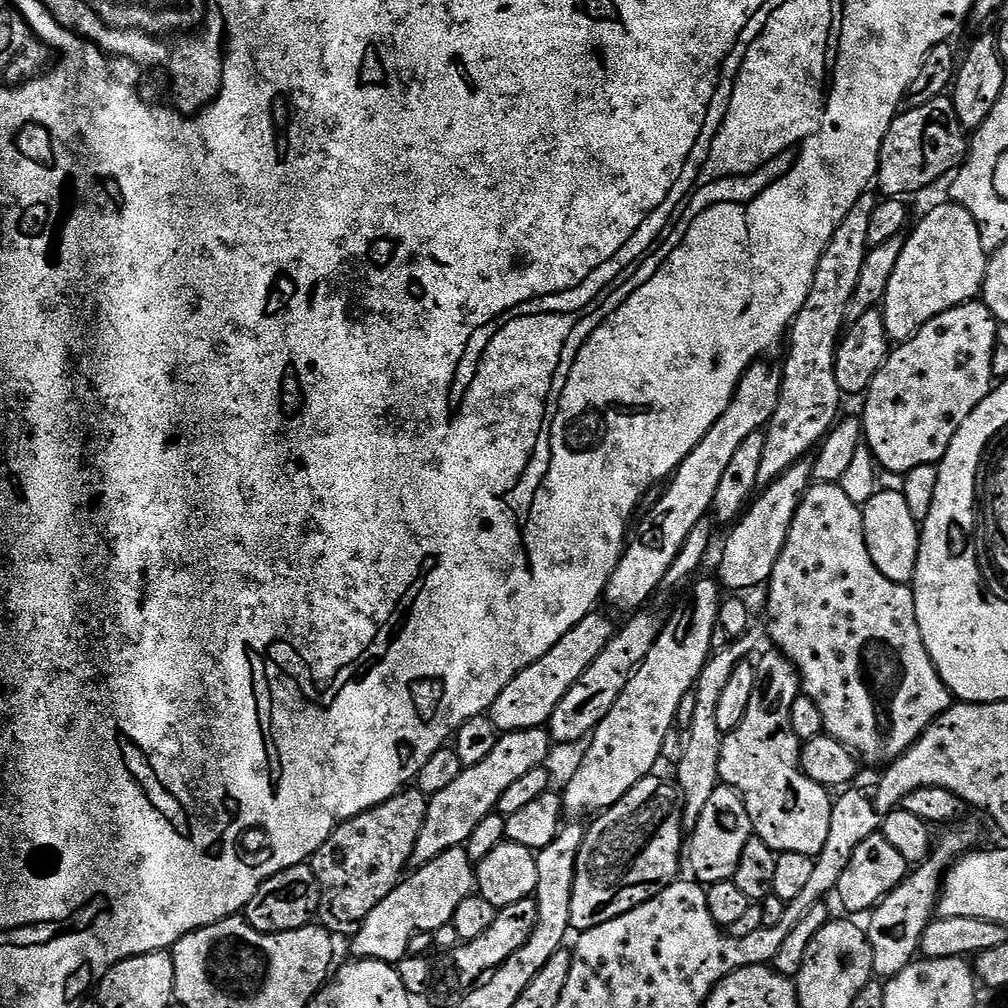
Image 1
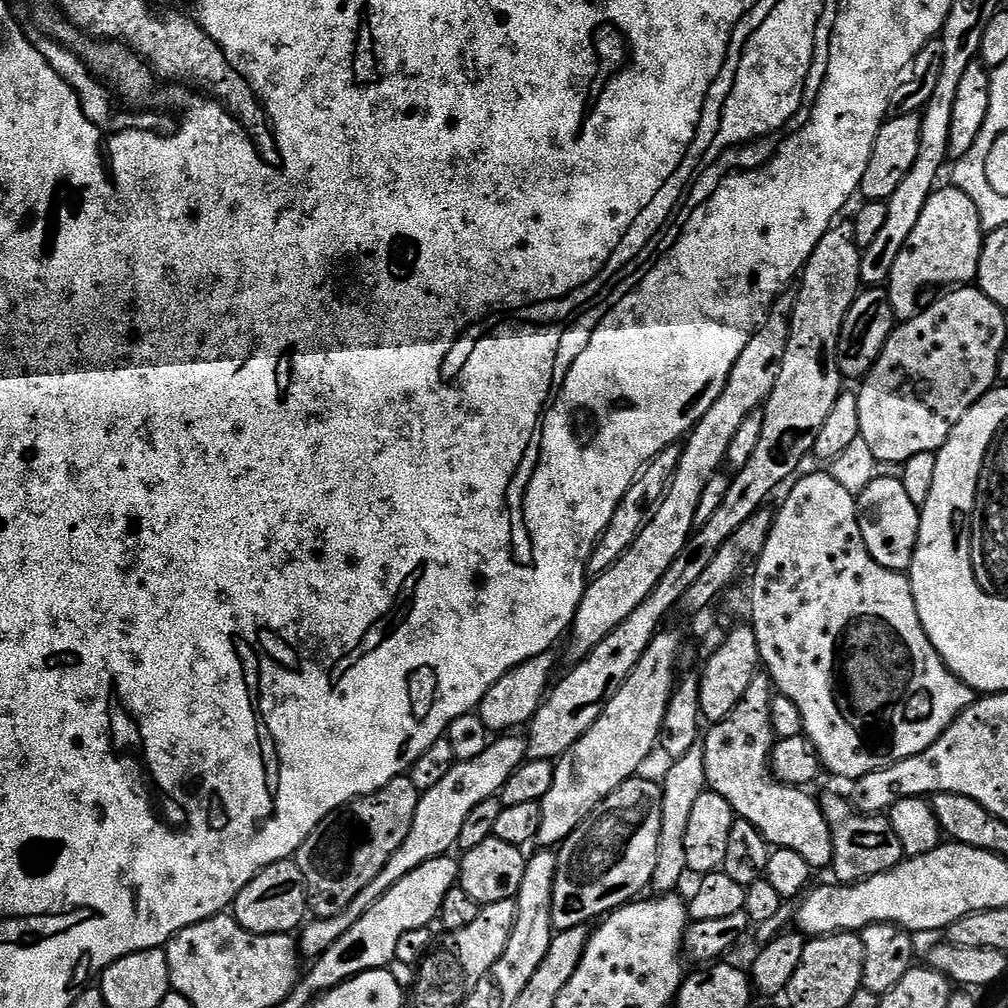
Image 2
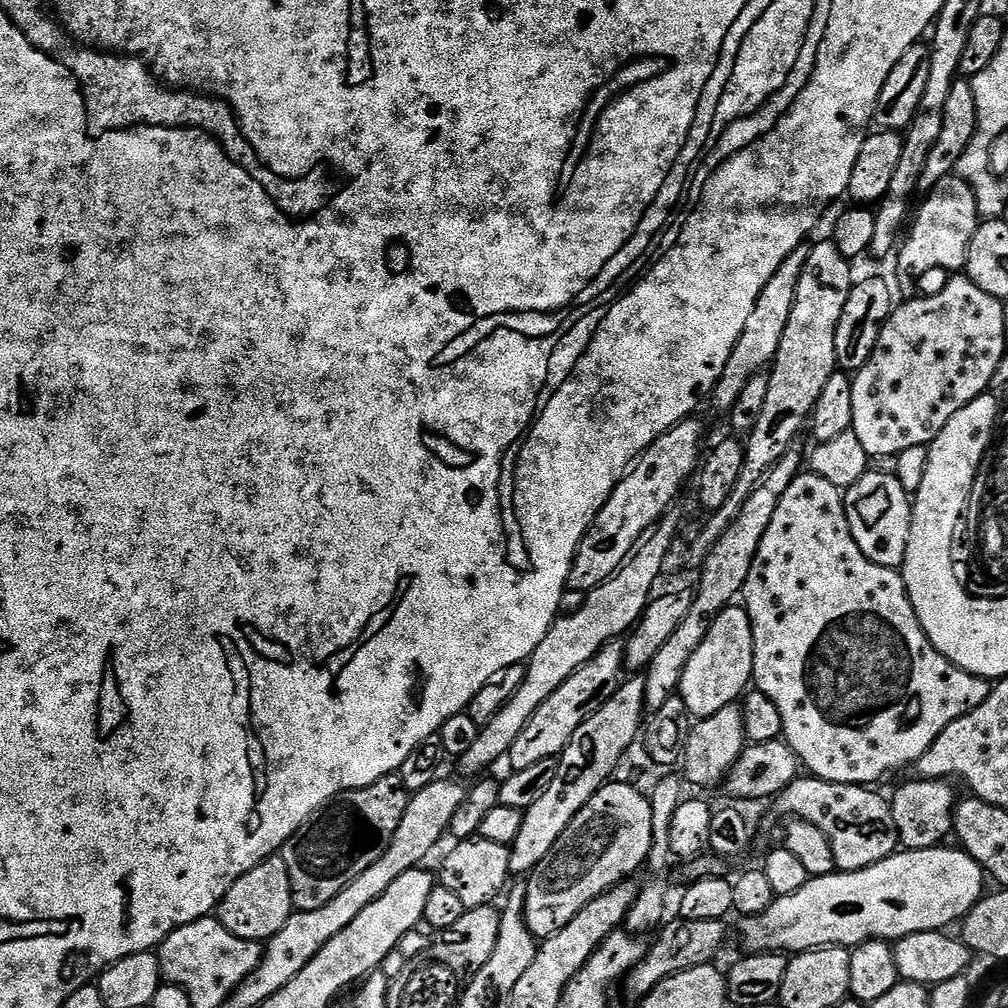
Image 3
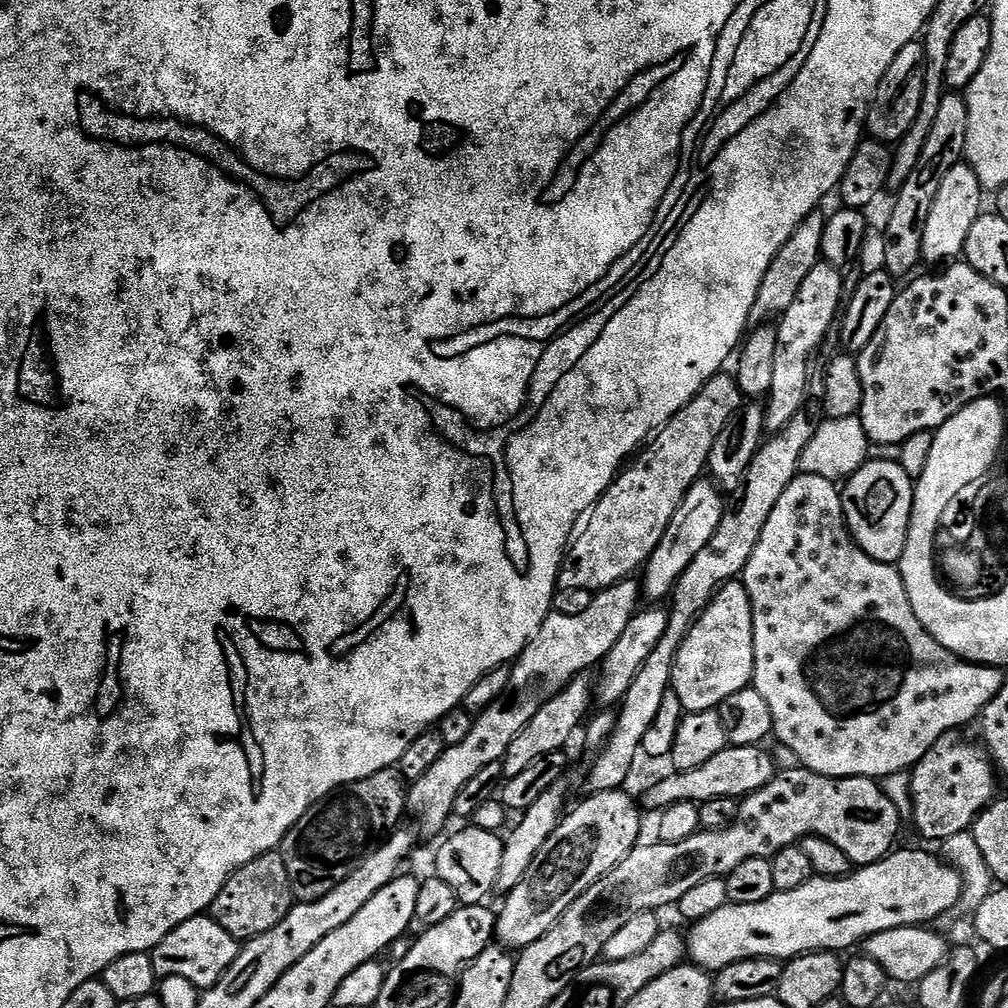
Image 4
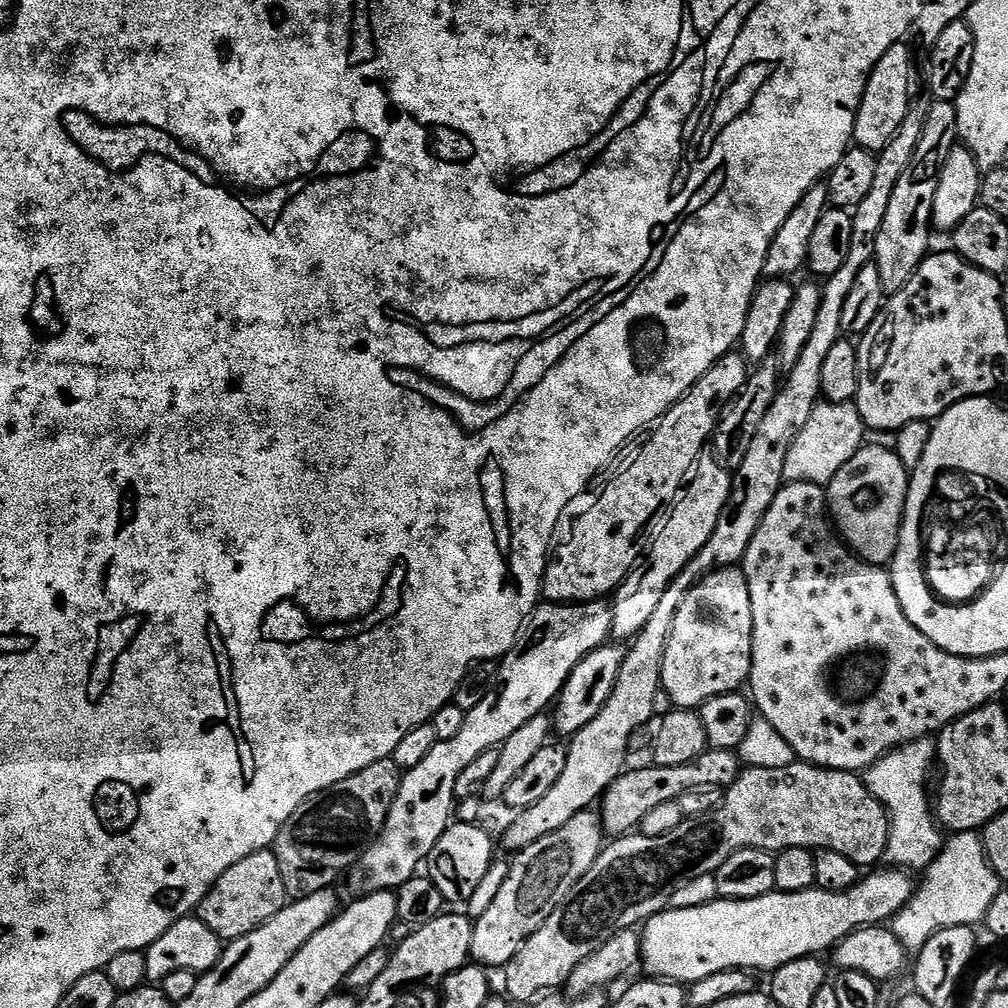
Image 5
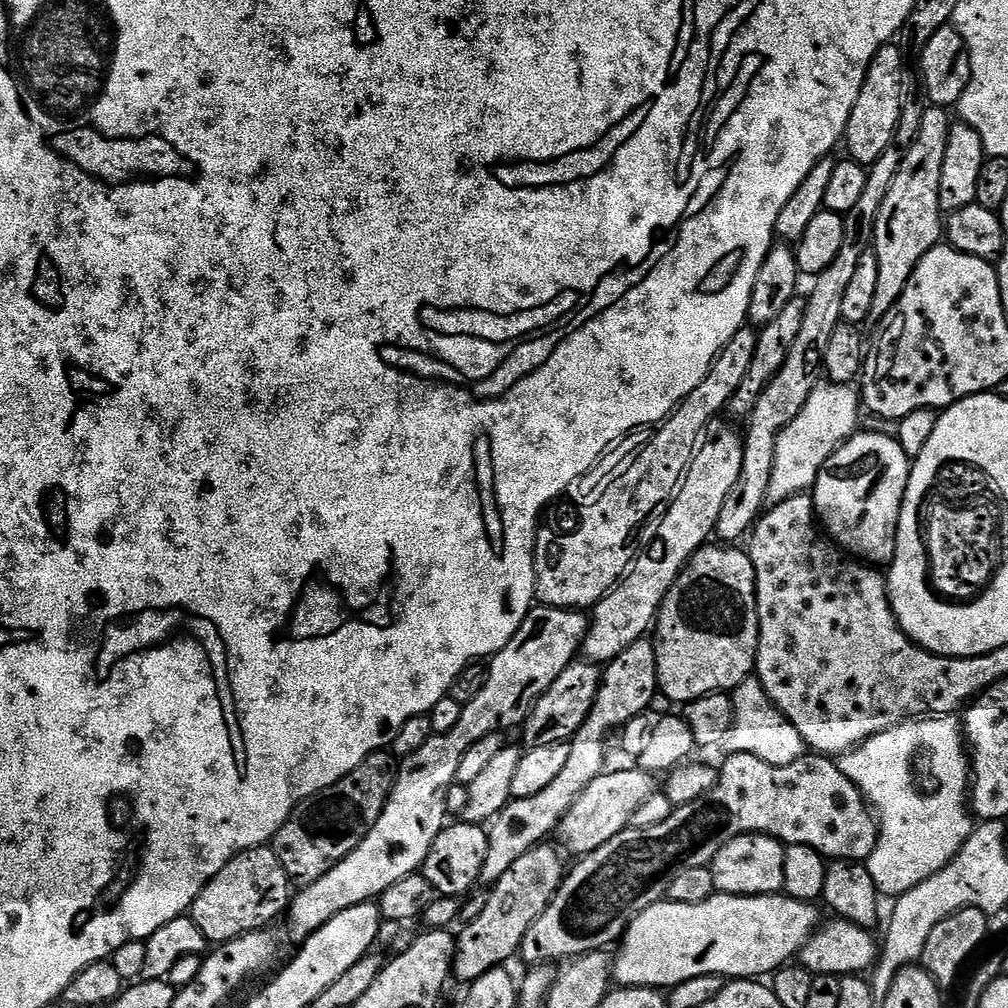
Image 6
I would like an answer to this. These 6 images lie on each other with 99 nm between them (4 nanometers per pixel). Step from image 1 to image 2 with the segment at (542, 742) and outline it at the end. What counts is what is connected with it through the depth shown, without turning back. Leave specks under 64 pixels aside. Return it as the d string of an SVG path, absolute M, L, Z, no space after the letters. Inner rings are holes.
M504 734L493 739L488 748L478 754L478 758L453 764L450 774L446 774L446 778L442 778L438 786L430 786L430 790L421 795L418 810L414 810L410 834L406 834L406 842L393 854L390 862L386 862L382 874L378 874L378 878L374 878L374 882L370 882L370 886L366 886L366 890L362 890L362 894L358 894L358 898L354 898L354 902L350 902L350 906L342 910L342 914L334 918L309 919L298 932L299 951L303 955L305 952L309 958L321 956L326 950L330 950L330 946L334 946L334 942L338 942L338 938L342 938L342 934L346 934L346 930L350 930L350 926L354 926L354 922L358 922L358 918L362 918L362 914L372 909L374 902L378 902L378 898L382 898L382 894L386 894L390 886L406 878L410 870L418 870L418 866L434 858L449 855L453 851L451 848L455 849L459 845L462 822L470 818L470 810L474 810L478 802L493 799L510 778L510 774L514 774L514 770L519 768L525 759L525 737L520 734Z

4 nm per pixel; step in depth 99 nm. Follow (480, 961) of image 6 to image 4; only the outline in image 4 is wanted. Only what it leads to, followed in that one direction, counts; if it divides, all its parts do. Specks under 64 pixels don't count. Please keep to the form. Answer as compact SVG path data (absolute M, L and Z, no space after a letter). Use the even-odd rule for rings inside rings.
M617 790L585 795L585 800L573 812L571 809L561 819L554 834L550 834L550 838L546 838L546 842L540 847L538 854L534 854L522 882L518 882L518 886L514 886L514 890L510 890L503 897L504 909L499 909L496 917L494 936L505 949L522 950L526 946L538 942L538 938L542 938L542 934L551 930L558 922L558 918L562 918L562 914L566 914L568 907L583 892L590 890L590 886L594 886L594 882L598 882L607 872L614 870L614 866L618 866L618 862L622 862L622 858L629 856L633 848L641 843L641 809L638 804L638 809L636 809L635 802L626 793L627 791Z

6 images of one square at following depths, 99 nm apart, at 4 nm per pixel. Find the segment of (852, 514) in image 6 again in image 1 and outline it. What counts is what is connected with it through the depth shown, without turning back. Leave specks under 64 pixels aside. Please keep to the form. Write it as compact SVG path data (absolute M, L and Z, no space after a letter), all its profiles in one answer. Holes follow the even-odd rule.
M877 490L863 504L862 511L864 513L864 537L874 566L878 566L880 573L890 578L890 582L911 585L912 577L916 574L921 525L914 518L914 514L910 514L910 506L906 506L903 491Z

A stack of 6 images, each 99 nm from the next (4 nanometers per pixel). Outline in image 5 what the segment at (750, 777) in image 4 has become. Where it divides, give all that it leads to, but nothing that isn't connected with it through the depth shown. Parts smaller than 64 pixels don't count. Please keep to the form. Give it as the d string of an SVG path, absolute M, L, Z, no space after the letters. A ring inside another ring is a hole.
M709 747L707 752L703 752L698 758L694 758L694 762L689 764L682 766L656 764L651 767L636 768L633 772L632 769L625 771L624 775L616 779L604 793L602 820L607 831L613 837L619 838L639 829L642 818L646 818L646 814L650 814L650 810L655 810L662 802L679 800L682 794L686 794L690 790L702 786L714 786L727 790L739 778L742 771L742 761L735 751Z

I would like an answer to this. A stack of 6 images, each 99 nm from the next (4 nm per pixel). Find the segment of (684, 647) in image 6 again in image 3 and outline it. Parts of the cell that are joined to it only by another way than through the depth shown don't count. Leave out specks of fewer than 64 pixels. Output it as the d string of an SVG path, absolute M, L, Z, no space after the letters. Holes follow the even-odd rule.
M743 606L724 608L722 614L714 618L714 626L710 626L706 638L702 638L702 646L698 646L690 662L686 662L678 695L693 717L718 714L718 710L722 710L727 704L737 703L745 695L746 689L753 683L753 662L754 638L748 609Z

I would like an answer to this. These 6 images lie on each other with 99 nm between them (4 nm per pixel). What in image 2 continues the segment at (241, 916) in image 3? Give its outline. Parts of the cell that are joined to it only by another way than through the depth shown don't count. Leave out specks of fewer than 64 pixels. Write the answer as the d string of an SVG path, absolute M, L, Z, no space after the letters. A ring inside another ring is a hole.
M295 859L279 860L262 870L236 895L230 909L231 915L248 932L259 936L292 934L305 923L308 907L308 891L304 888L302 870Z

